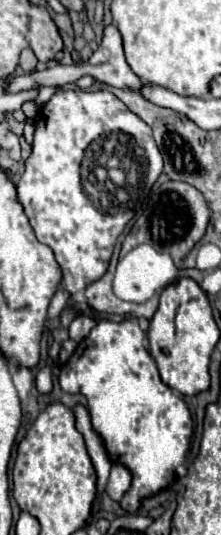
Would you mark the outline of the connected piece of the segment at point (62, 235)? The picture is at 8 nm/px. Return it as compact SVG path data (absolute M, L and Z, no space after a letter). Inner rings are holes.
M66 89L54 93L50 101L42 105L34 119L32 153L24 161L24 173L18 181L18 201L24 205L38 241L54 251L56 261L62 269L62 289L76 293L106 273L120 233L134 217L142 201L148 197L160 173L162 157L152 137L152 129L110 91ZM110 157L116 157L120 161L118 169L108 167ZM114 173L118 173L118 179L112 179ZM84 179L90 183L90 195L84 193Z

